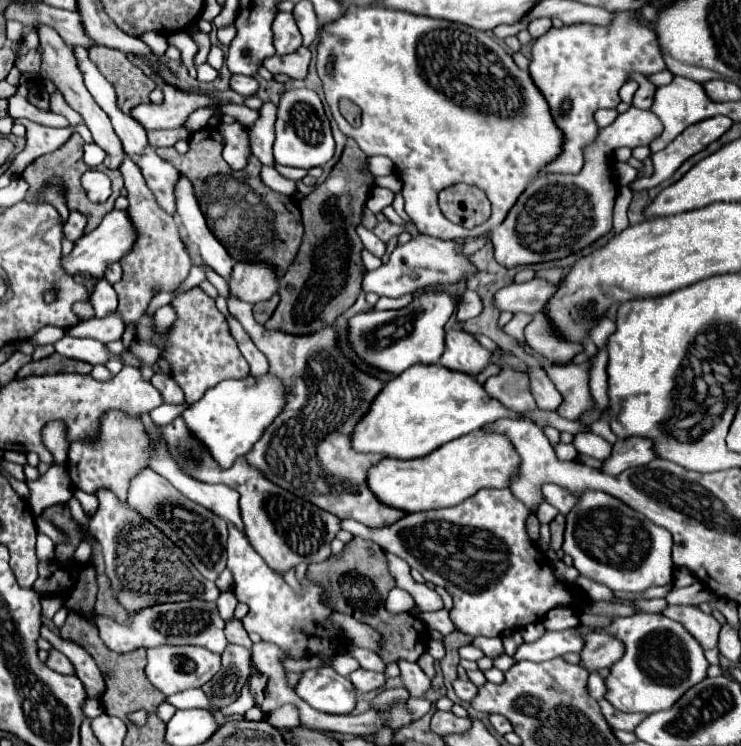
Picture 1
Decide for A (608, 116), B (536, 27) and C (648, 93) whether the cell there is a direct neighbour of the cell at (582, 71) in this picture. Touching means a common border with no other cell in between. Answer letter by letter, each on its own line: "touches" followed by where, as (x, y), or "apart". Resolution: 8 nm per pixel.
A: touches (597, 110)
B: touches (543, 34)
C: touches (636, 72)

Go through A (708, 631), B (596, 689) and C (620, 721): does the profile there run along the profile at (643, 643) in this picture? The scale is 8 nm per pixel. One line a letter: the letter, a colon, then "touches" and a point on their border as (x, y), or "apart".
A: touches (686, 629)
B: touches (605, 688)
C: touches (622, 710)

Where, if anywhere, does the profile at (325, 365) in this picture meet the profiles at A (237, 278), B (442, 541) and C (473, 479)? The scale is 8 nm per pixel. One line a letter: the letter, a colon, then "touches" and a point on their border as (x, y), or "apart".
A: touches (240, 301)
B: touches (369, 527)
C: touches (376, 495)

